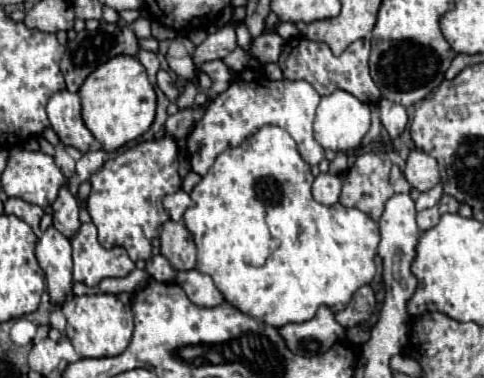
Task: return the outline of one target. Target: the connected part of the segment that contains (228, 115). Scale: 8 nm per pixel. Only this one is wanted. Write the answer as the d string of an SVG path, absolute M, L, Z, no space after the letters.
M256 69L240 71L232 79L230 87L206 107L204 117L196 123L196 127L188 135L192 169L198 175L204 175L222 151L240 145L262 125L278 125L284 131L288 131L288 135L296 141L300 157L308 165L318 165L324 159L324 149L316 143L312 135L312 121L318 103L320 103L320 95L306 81L288 81L288 79L272 81L266 79L264 71L256 71Z

